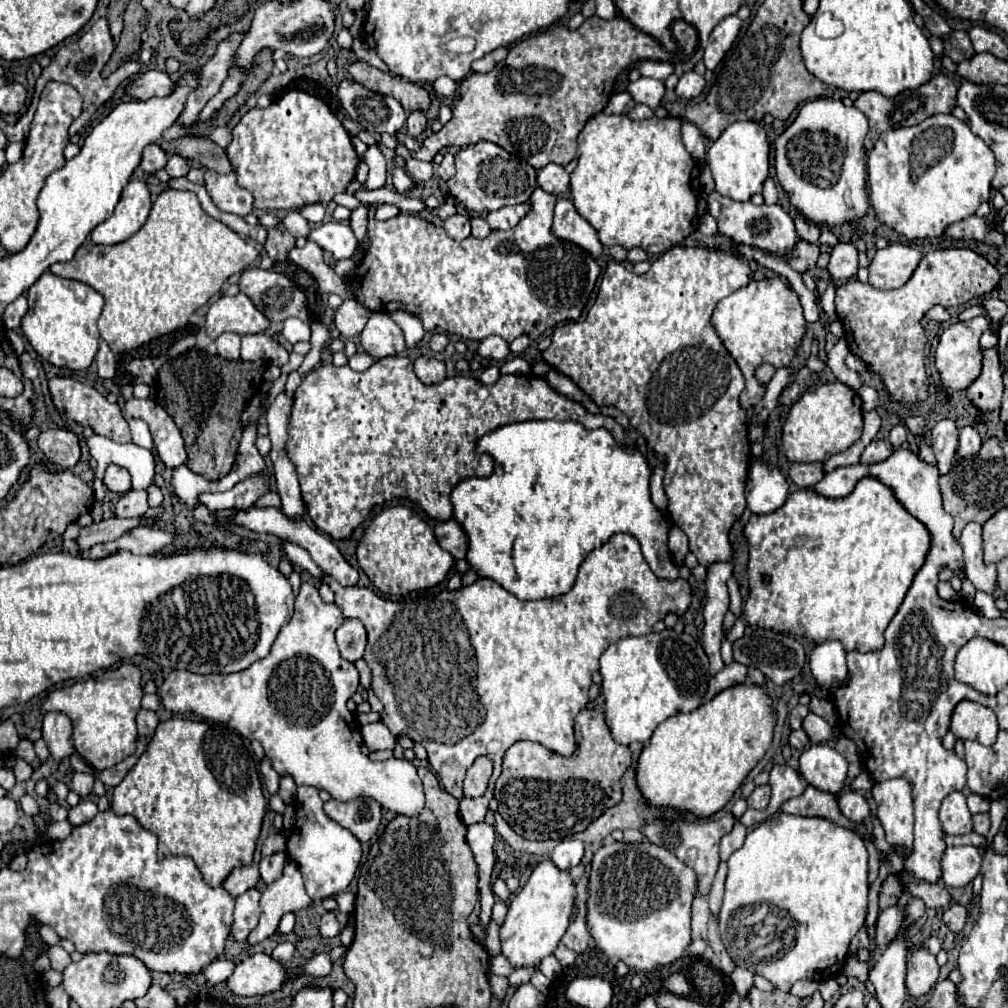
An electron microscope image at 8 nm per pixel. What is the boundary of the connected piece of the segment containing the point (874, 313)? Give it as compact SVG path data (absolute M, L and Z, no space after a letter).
M936 249L926 253L908 283L900 289L894 291L878 291L870 287L868 283L860 281L850 281L842 287L836 289L836 313L846 329L846 341L850 345L850 351L860 357L868 367L870 373L876 373L884 379L884 387L888 391L890 401L900 401L900 403L916 403L916 401L926 401L928 399L928 377L924 369L924 345L926 345L926 335L924 327L920 325L920 319L926 315L928 309L934 305L942 307L956 307L970 303L972 299L978 299L982 295L988 295L1000 281L1000 273L996 271L994 265L990 265L984 257L970 249Z

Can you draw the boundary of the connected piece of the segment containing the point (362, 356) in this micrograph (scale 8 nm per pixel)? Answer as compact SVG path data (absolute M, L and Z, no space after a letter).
M358 349L350 359L348 359L348 367L352 367L354 371L364 371L368 369L376 359L372 359L370 355L366 355L362 349Z

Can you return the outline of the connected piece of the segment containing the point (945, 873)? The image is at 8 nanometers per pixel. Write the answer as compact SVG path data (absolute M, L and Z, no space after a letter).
M974 845L948 847L942 859L942 881L946 885L966 887L980 873L982 855Z

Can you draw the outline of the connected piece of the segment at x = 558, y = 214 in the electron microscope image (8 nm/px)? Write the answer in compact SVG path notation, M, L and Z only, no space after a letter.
M560 197L554 207L554 223L552 233L560 239L566 239L584 251L588 251L594 259L602 255L602 243L598 239L598 231L578 215L574 203L566 197Z

